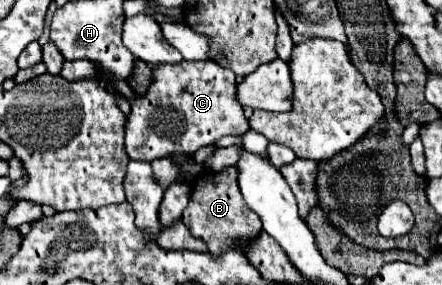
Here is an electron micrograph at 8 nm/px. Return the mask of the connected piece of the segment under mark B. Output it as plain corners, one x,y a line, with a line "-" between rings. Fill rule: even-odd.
203,168
203,172
195,178
191,184
191,198
189,206
183,212
183,224
189,228
189,232
195,238
201,238
207,246
211,256
219,258
223,252
235,248
243,252
243,246
251,244
261,232
261,220
251,208
247,208
243,194
239,192
237,184
237,172
239,168
223,168
221,172
213,172
209,168

